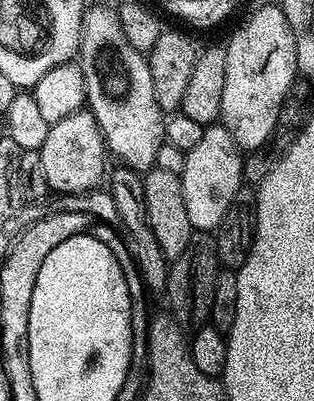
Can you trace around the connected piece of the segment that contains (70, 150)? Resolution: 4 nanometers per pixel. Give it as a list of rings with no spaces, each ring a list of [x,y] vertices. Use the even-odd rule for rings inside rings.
[[[82,107],[75,115],[67,115],[67,119],[59,119],[50,125],[47,139],[43,139],[39,152],[43,159],[43,172],[54,194],[85,193],[88,189],[95,188],[100,181],[102,184],[106,176],[105,136],[88,108]]]

